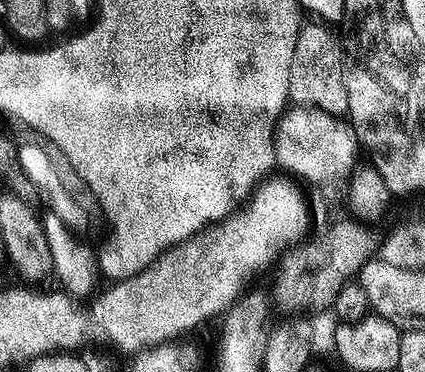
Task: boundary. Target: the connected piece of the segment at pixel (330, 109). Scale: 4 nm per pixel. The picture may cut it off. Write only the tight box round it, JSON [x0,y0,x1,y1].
[288,22,349,117]

